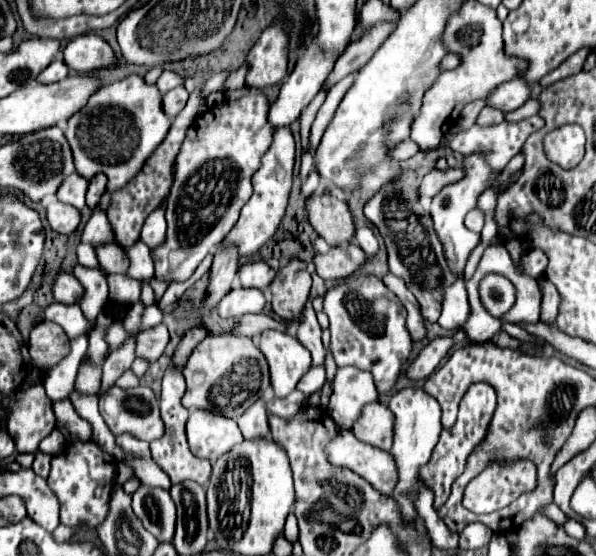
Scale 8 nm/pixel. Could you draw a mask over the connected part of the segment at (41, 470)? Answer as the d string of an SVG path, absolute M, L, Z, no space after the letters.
M36 452L34 464L32 464L32 470L34 470L34 472L38 472L36 476L48 478L48 472L50 472L50 460L52 460L52 456L48 456L48 454L42 454L42 452Z

